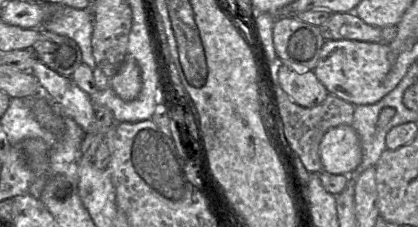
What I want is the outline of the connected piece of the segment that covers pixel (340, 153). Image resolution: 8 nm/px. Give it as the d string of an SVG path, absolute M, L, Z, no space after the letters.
M345 124L324 134L319 153L323 171L330 174L350 175L362 160L359 137L351 125Z

